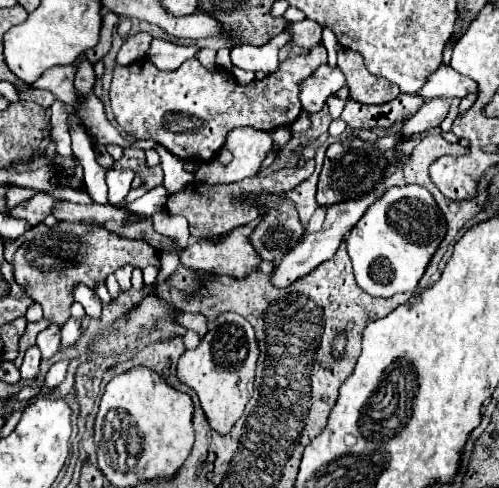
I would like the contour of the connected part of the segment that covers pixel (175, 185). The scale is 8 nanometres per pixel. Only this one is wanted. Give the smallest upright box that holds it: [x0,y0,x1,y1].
[155,146,195,194]

